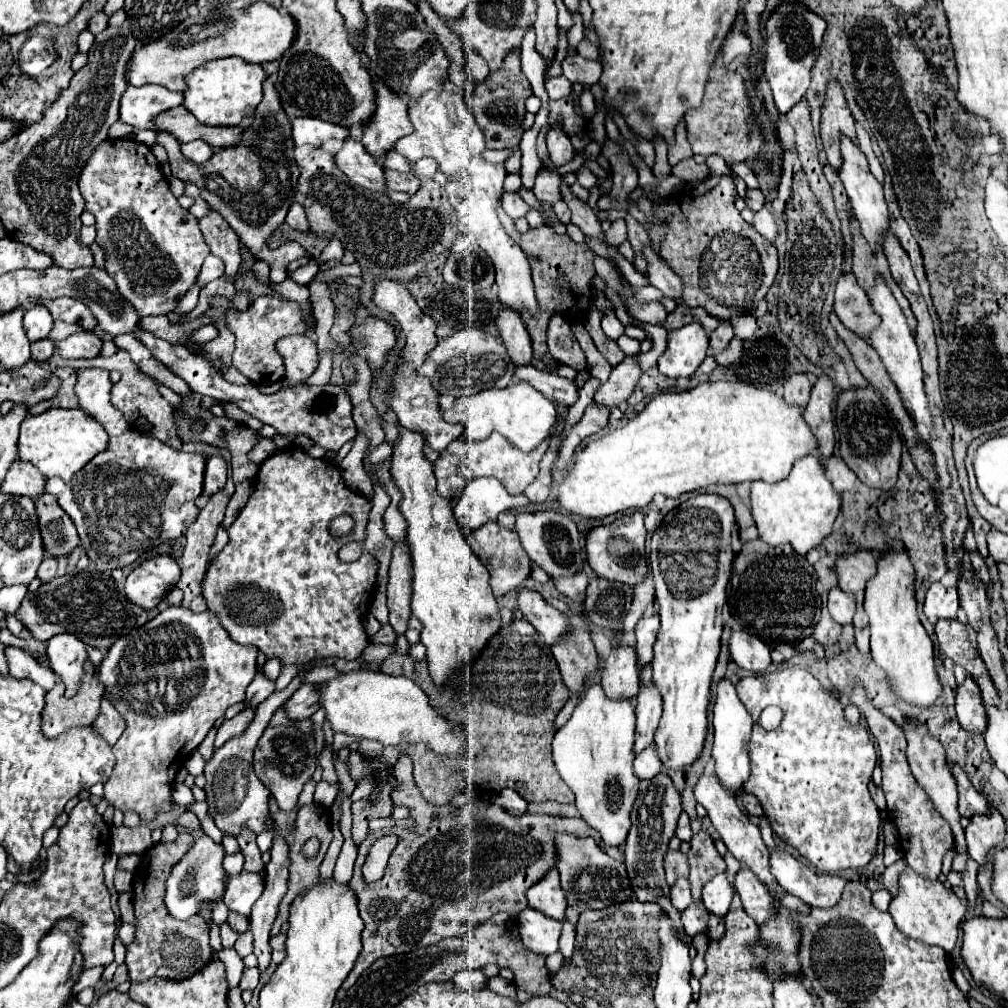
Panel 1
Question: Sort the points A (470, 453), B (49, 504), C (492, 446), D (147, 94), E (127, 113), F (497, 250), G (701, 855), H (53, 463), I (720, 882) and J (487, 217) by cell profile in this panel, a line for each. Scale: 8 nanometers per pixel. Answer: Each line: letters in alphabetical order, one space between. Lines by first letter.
A C
B
D E
F J
G
H
I

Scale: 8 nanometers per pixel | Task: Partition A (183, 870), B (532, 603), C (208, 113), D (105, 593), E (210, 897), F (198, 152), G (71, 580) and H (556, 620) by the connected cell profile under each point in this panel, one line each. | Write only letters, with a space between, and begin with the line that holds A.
A E
B H
C
D G
F

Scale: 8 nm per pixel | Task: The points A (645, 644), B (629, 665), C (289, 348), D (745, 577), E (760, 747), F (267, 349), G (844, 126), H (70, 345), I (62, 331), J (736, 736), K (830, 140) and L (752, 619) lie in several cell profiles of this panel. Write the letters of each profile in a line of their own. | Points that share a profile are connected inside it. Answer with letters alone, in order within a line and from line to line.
A
B
C
D L
E
F
G K
H
I
J

